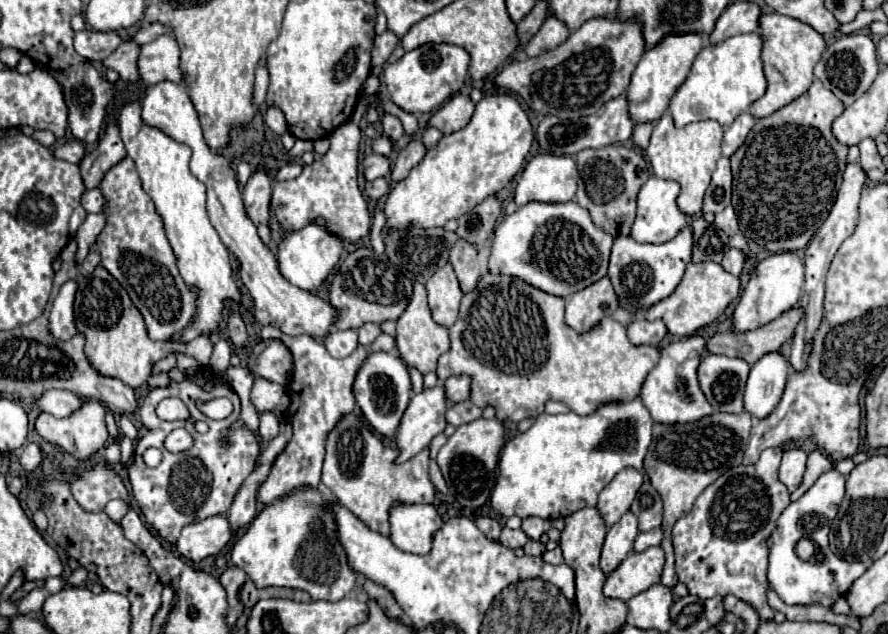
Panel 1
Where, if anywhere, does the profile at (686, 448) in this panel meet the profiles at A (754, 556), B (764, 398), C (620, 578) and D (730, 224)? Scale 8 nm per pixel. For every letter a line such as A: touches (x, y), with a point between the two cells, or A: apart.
A: touches (690, 510)
B: touches (749, 414)
C: touches (664, 562)
D: apart

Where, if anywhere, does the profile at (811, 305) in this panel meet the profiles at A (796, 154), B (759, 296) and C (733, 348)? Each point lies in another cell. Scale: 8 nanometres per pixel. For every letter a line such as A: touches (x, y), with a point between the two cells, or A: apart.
A: touches (829, 209)
B: touches (804, 280)
C: touches (797, 321)

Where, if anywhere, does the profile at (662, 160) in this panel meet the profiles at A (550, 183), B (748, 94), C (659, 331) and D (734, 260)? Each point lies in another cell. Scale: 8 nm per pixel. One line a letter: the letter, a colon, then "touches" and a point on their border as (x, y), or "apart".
A: apart
B: touches (693, 122)
C: apart
D: apart

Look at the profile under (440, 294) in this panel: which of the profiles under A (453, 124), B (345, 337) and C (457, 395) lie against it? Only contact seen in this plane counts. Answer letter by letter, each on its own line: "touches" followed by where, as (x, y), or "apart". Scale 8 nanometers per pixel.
A: apart
B: apart
C: apart

